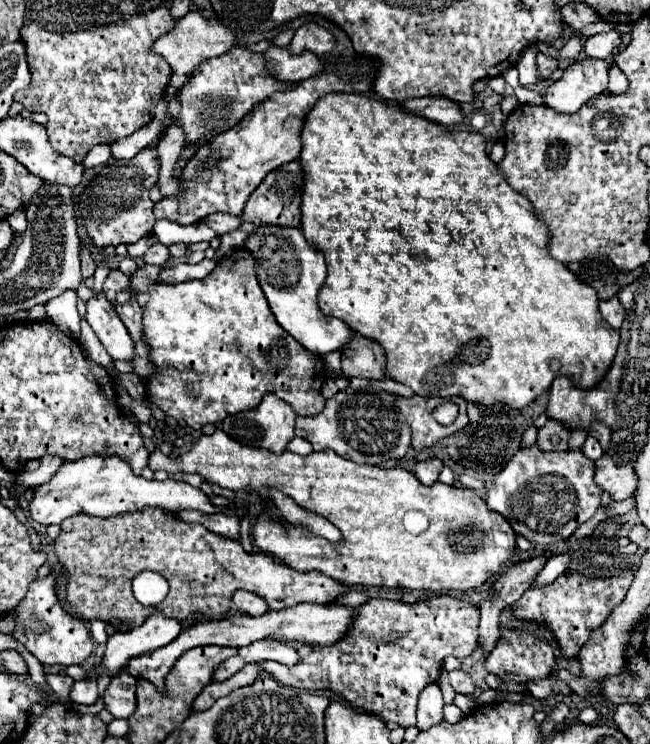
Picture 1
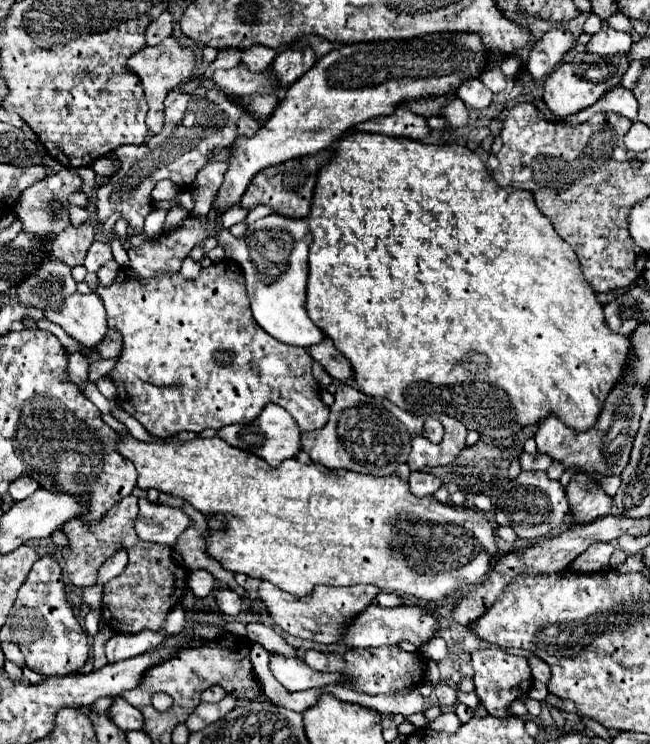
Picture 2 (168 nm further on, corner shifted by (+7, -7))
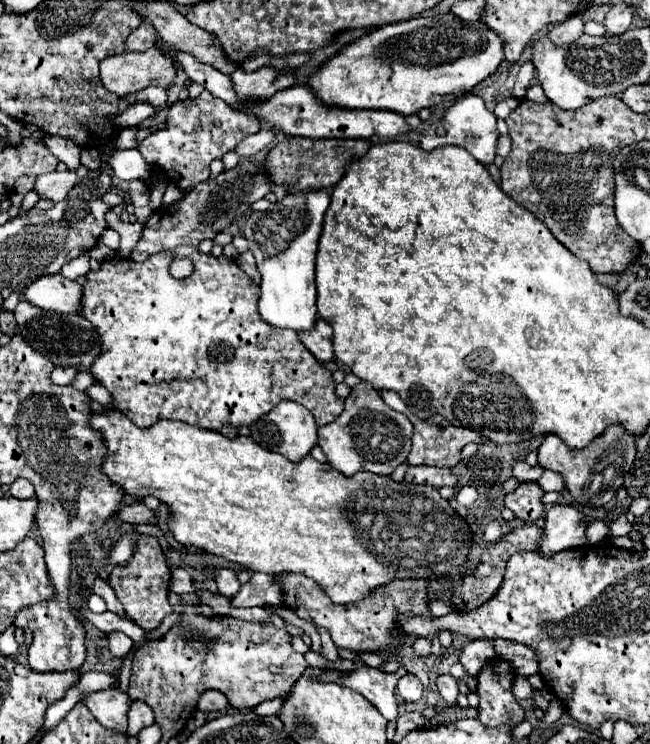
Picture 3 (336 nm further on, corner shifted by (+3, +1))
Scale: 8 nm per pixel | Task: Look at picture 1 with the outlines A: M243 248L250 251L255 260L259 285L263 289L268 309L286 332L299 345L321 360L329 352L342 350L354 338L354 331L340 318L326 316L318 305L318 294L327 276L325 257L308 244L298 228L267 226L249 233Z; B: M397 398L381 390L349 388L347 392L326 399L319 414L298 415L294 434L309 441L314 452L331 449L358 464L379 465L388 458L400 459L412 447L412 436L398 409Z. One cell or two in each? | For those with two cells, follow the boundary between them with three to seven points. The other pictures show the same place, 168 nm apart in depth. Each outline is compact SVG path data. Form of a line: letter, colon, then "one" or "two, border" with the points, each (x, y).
A: one
B: one

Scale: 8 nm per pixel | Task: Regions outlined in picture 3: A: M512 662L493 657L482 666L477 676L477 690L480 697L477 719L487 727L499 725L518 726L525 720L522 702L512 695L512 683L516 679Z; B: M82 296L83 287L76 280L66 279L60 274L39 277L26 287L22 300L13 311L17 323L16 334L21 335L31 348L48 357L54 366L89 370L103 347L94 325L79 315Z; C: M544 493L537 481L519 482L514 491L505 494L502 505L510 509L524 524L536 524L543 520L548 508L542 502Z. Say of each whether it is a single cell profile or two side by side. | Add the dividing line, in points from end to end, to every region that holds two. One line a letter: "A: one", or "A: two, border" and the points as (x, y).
A: one
B: two, border (22, 299), (24, 298), (31, 304), (46, 310), (54, 310), (68, 315), (78, 314)
C: one

